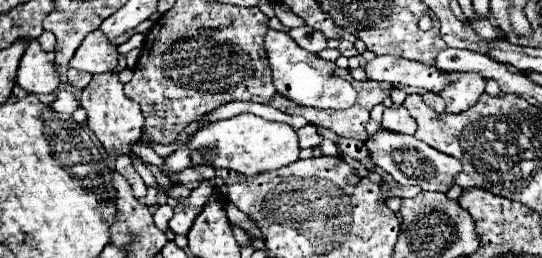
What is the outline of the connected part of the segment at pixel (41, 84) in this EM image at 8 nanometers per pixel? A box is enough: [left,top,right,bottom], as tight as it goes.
[17,40,59,94]

